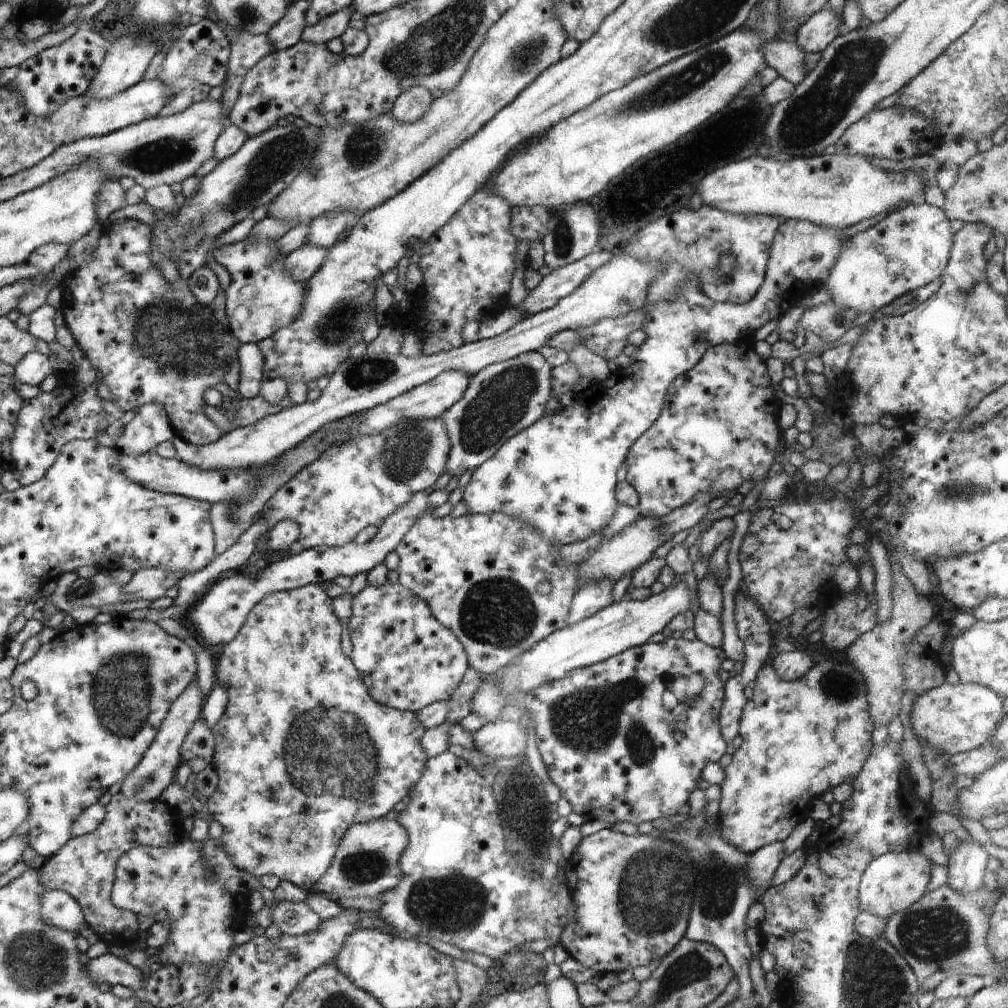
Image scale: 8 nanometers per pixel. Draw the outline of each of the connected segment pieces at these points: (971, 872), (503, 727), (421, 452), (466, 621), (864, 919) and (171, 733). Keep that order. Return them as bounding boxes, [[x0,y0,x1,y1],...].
[[947,842,989,896],[472,719,527,758],[264,417,450,548],[395,508,578,674],[854,850,932,940],[119,678,203,804]]

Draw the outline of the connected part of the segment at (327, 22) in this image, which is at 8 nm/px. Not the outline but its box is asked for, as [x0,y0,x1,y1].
[300,5,354,44]

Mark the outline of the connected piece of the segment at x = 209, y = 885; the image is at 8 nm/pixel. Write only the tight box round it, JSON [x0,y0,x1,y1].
[106,836,253,968]

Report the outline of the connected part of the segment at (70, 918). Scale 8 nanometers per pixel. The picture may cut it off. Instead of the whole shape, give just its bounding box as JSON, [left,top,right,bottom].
[40,889,87,933]

